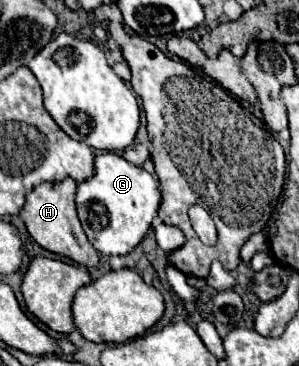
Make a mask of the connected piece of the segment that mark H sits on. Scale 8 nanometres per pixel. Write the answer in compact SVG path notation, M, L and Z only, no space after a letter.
M65 178L63 182L57 182L57 184L43 182L43 184L35 186L25 198L25 206L21 208L21 218L27 226L27 232L39 246L43 246L45 250L49 250L53 254L71 258L77 264L93 268L99 264L99 254L87 240L87 236L81 228L81 222L77 218L75 188L77 188L77 184L71 178Z

